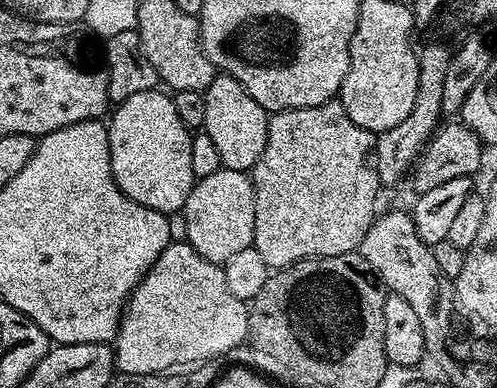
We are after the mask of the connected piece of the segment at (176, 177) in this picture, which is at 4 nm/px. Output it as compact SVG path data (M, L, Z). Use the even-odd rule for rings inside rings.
M154 88L147 92L135 92L127 100L116 103L111 117L108 119L109 151L111 152L111 168L119 188L128 198L143 204L152 210L158 210L166 216L184 211L185 201L195 181L191 168L191 140L193 134L179 120L179 112L175 112L175 104L168 93L160 94Z

